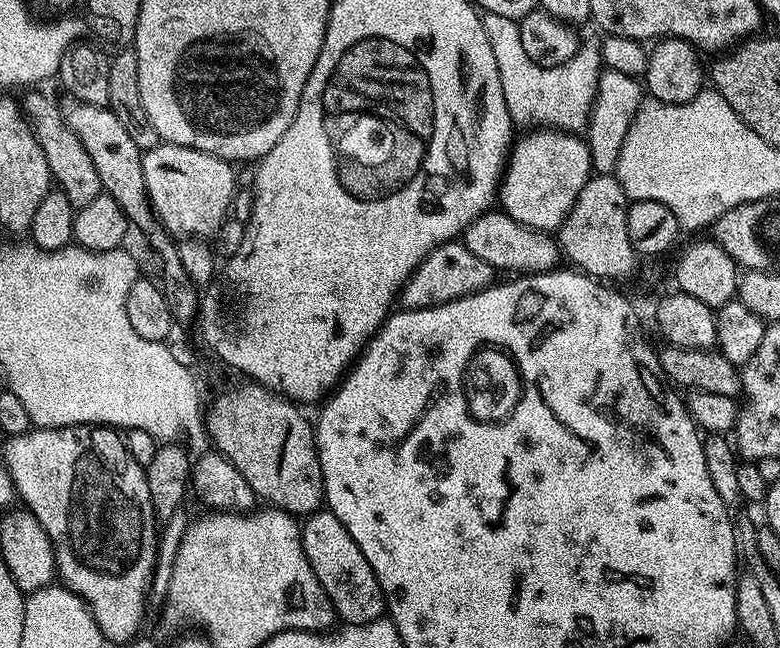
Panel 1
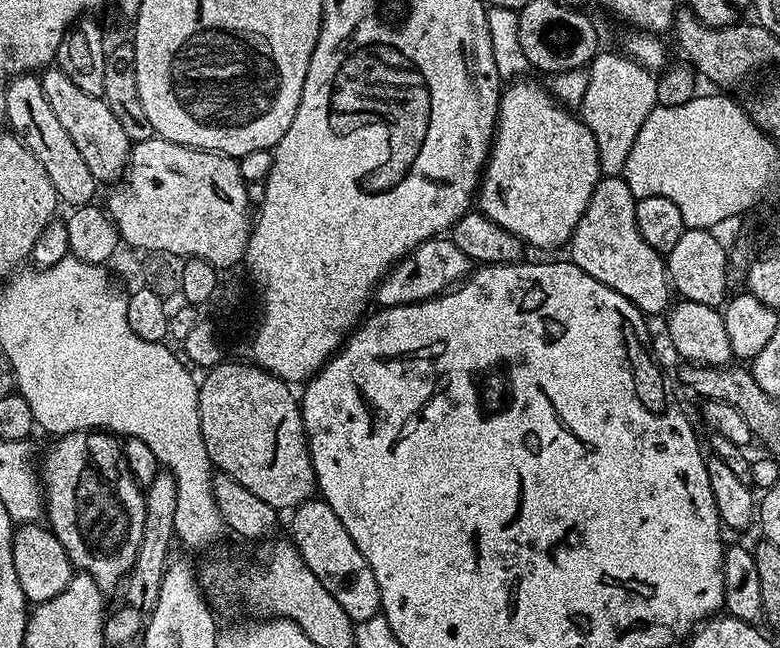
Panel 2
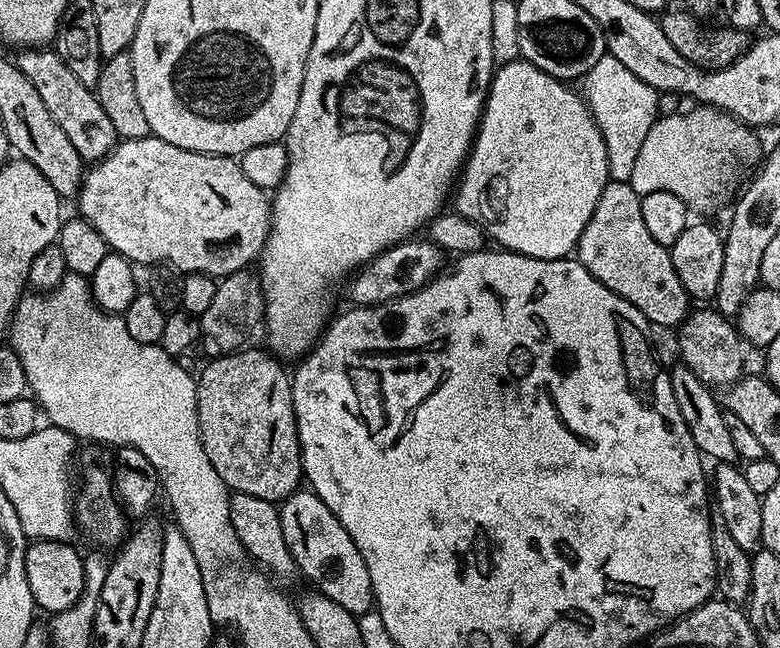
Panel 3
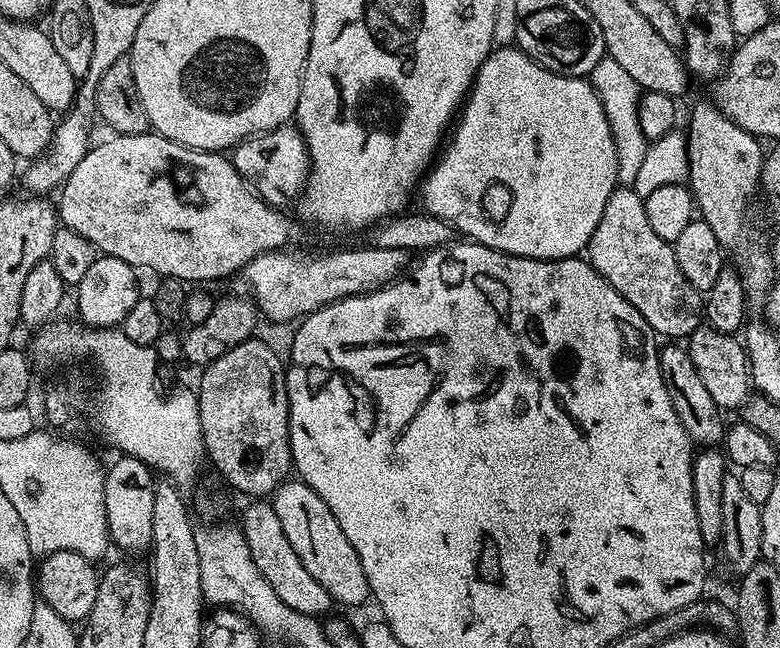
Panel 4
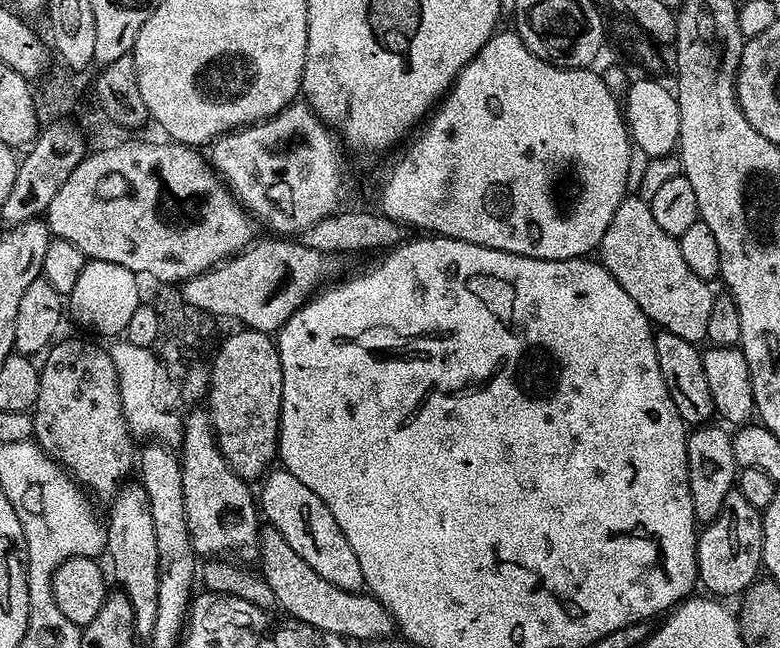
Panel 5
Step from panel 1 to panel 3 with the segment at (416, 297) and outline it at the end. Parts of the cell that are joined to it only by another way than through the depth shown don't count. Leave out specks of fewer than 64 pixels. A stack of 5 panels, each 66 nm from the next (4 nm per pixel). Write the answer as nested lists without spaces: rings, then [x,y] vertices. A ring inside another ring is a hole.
[[[409,238],[380,252],[373,260],[359,269],[347,281],[348,296],[356,306],[371,306],[385,304],[391,300],[402,298],[406,294],[416,292],[431,282],[432,277],[441,271],[445,253],[437,244],[428,238]]]

